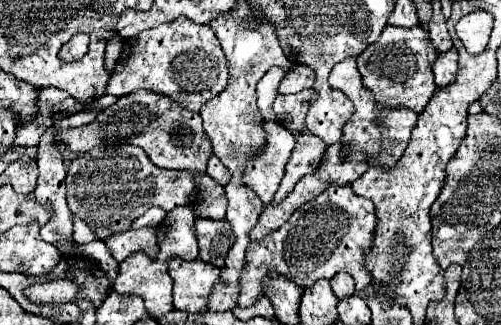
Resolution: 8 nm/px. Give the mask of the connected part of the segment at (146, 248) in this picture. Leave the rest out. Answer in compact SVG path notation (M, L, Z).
M143 227L143 229L131 229L127 233L117 233L109 237L107 247L111 249L111 255L115 257L117 263L127 259L131 253L143 251L149 257L155 257L159 247L157 247L157 237L155 237L155 227Z

